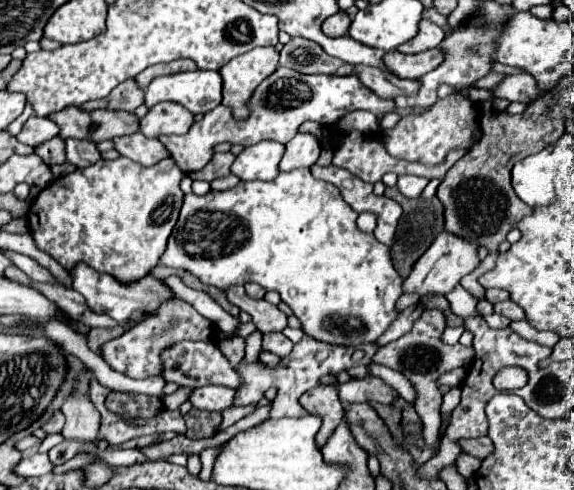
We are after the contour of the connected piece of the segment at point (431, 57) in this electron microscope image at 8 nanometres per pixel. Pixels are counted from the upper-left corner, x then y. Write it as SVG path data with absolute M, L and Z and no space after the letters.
M439 47L429 49L425 53L415 53L415 55L405 55L399 51L387 53L385 55L385 65L389 67L391 73L403 77L403 79L419 79L425 73L437 69L443 63L445 55Z

